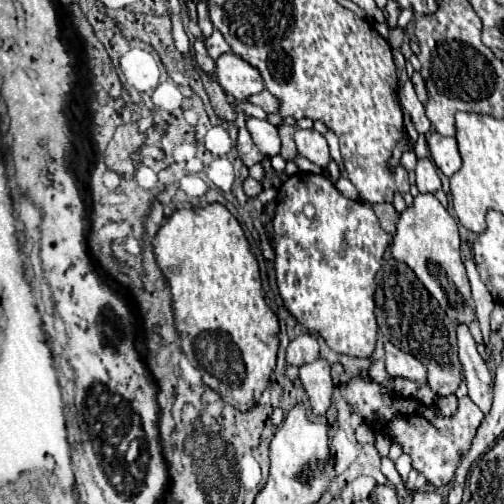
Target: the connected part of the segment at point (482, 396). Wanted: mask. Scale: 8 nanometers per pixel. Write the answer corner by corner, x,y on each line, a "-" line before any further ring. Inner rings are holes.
457,325
457,341
459,341
459,361
463,365
463,375
469,387
469,397
483,411
491,409
491,373
475,347
475,339
469,333
467,325

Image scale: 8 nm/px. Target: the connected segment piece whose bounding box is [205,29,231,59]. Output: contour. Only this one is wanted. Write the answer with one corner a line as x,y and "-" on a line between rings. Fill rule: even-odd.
217,29
213,31
213,35
211,35
209,39
205,39
205,47
207,47
207,51
209,51
211,59
217,59
219,55
223,55
223,53
229,53
229,51
231,51
231,47
227,45
227,41
223,39
223,35
221,35

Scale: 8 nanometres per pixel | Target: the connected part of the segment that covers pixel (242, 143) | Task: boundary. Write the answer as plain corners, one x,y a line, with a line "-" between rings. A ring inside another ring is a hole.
241,129
239,131
239,137
237,137
237,153
239,153
239,159
251,167
255,163
261,163
263,161
263,155
259,153
259,149
255,147
255,143
251,141
251,135
247,129

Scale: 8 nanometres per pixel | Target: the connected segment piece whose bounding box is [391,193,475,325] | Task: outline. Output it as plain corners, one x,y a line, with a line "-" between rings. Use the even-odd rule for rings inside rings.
419,193
413,199
413,207
405,207
403,213
399,213
397,225
395,225
393,241
391,241
391,253
397,261
407,263
419,281
427,287
427,291
439,299
441,307
447,311
447,315
453,319
453,323
471,323
475,319
475,305
471,299
469,279
465,273
465,265
459,257
459,231
457,221
447,213
447,209
435,199
431,193

